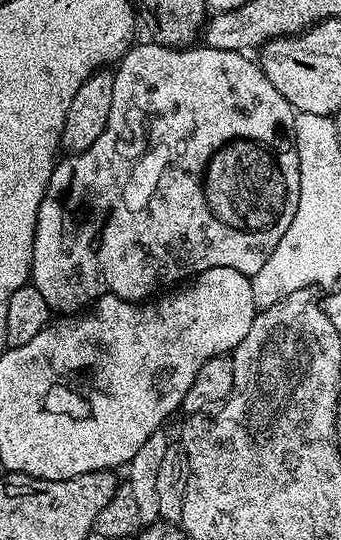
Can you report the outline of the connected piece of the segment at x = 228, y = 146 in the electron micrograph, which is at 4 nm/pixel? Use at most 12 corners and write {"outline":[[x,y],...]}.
{"outline":[[131,47],[30,276],[58,315],[212,267],[300,203],[245,52]]}

